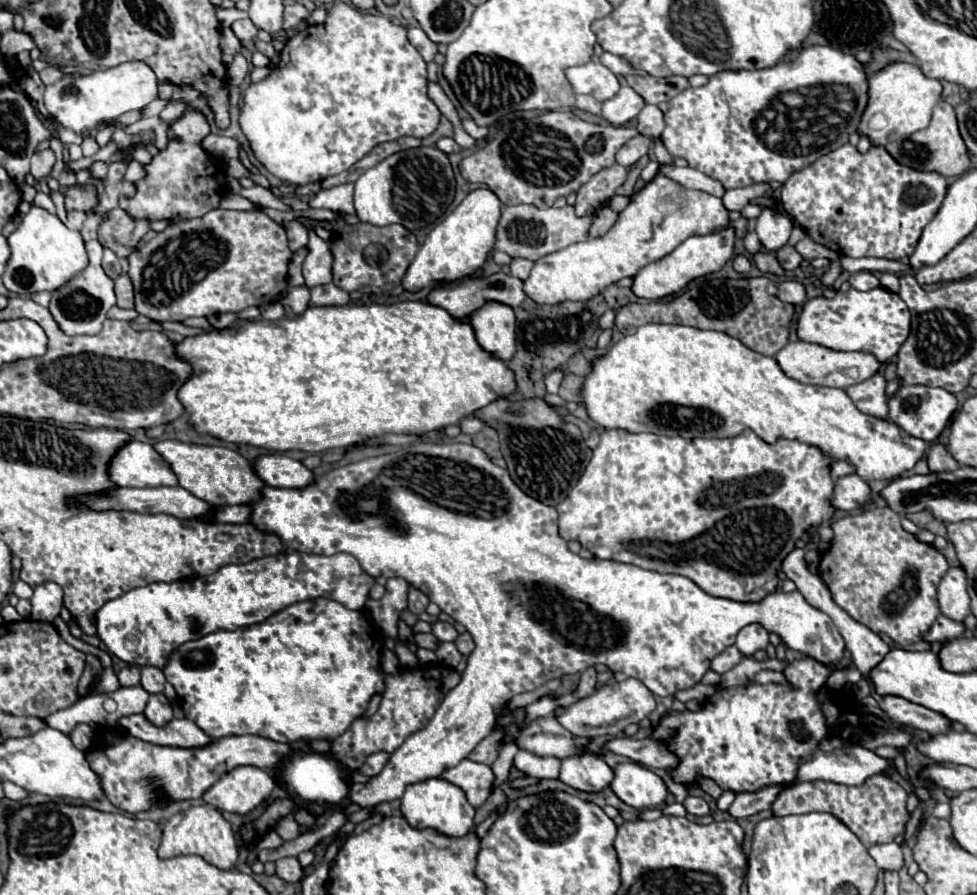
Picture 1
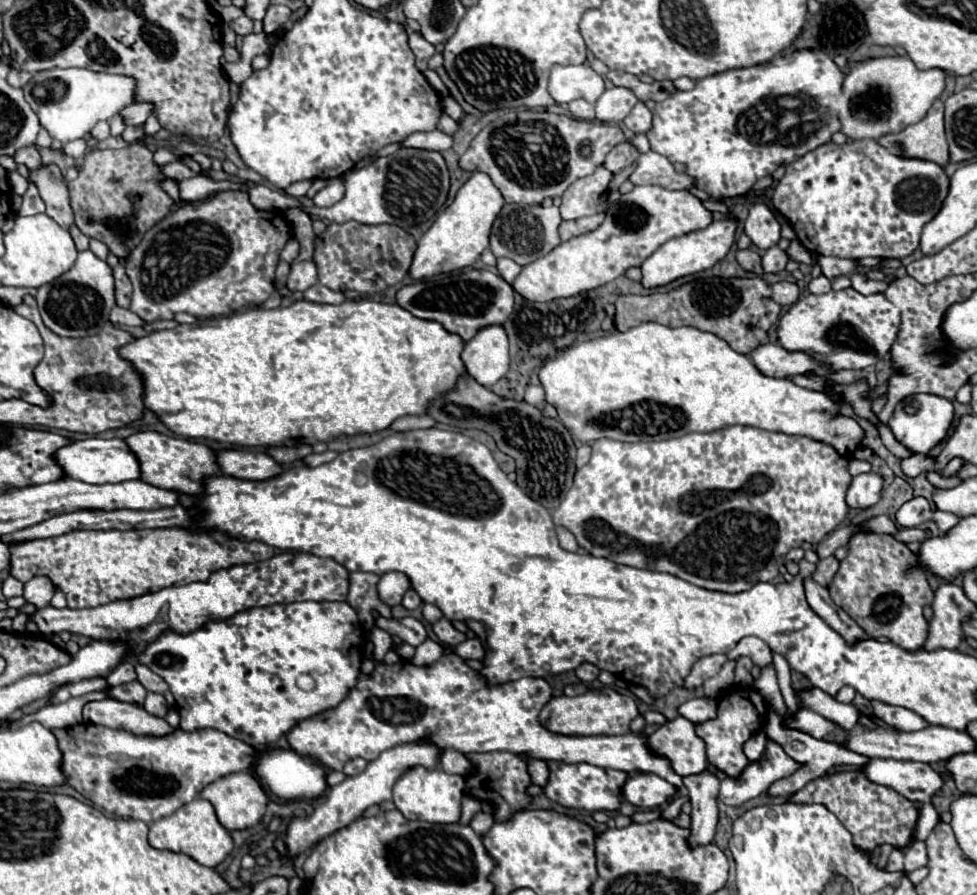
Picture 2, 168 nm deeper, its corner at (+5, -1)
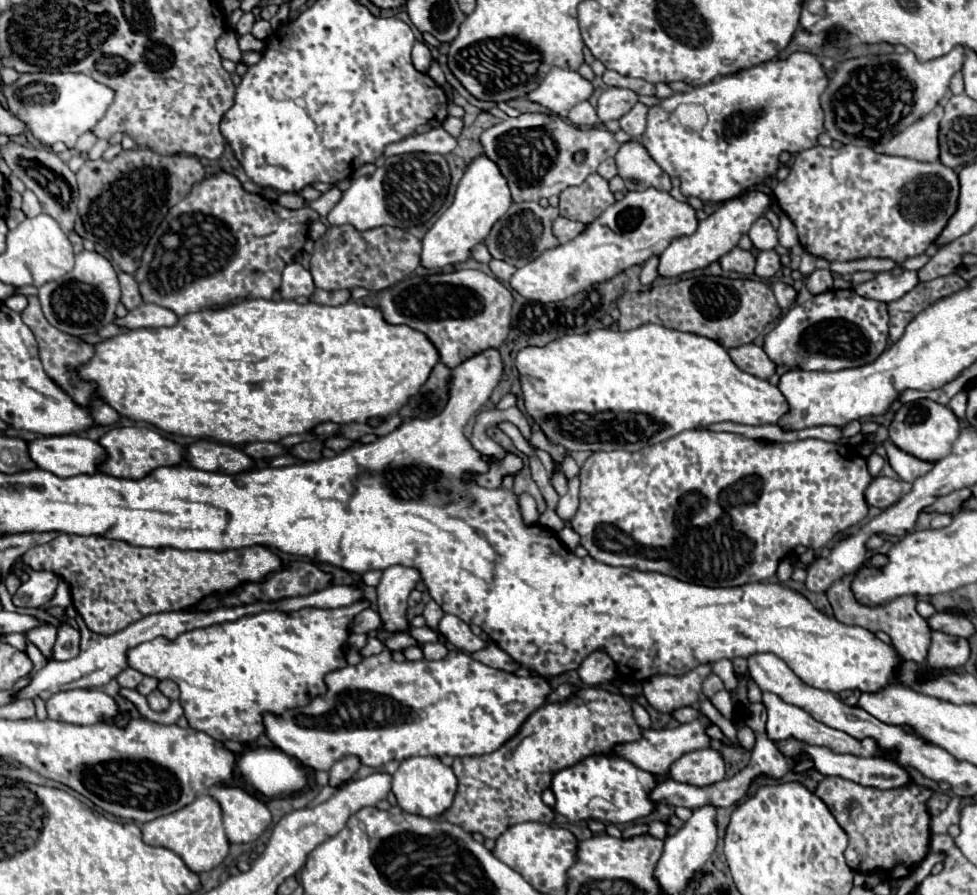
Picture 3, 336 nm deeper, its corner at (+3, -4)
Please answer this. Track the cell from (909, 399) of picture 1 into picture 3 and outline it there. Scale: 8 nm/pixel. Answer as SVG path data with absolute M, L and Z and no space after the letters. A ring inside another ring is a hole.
M917 400L917 402L909 402L903 404L895 416L893 422L889 426L889 438L895 446L899 446L903 452L919 458L919 460L927 460L927 462L937 462L941 458L945 458L951 452L953 442L959 436L959 420L953 414L953 410L949 410L943 404L937 404L933 400Z

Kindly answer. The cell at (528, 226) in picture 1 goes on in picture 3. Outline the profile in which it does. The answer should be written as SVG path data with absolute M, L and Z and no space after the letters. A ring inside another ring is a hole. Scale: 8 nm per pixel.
M521 202L521 204L513 204L507 214L495 222L495 226L491 228L489 236L485 238L485 246L491 252L493 258L497 260L505 260L507 264L521 268L527 262L539 258L545 250L559 246L559 240L553 236L551 228L553 222L559 218L559 210L553 206L541 208L537 202Z

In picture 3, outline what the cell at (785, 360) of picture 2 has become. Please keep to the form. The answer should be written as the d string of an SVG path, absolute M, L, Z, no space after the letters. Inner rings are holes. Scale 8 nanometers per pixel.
M745 344L745 346L739 346L739 348L731 348L729 354L741 370L755 374L757 378L769 380L777 370L775 362L771 362L771 358L767 358L765 350L757 344Z

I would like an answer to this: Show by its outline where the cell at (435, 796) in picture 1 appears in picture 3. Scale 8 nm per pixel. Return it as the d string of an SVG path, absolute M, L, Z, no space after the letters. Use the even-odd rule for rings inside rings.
M435 756L407 758L393 774L393 794L397 798L397 804L409 814L419 814L425 818L443 816L451 808L451 802L455 800L455 790L457 790L457 778L453 770L441 764L441 760Z

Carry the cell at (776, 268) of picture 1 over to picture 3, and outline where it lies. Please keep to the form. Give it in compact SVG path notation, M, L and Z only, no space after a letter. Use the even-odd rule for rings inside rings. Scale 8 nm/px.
M733 248L719 262L721 262L723 270L735 270L735 272L747 274L747 276L751 276L755 272L755 256L741 248Z

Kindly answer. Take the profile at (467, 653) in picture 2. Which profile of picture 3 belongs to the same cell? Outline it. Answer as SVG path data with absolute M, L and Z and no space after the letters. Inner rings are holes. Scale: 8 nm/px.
M489 642L483 650L477 650L471 654L475 660L491 666L491 668L497 668L497 670L503 670L503 672L515 672L519 668L517 662L511 660L511 656L507 652L503 652L501 648L497 648L493 642Z

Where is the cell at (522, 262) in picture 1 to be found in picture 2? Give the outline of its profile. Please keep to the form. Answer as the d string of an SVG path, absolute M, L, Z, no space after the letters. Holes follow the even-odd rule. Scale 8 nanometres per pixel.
M497 259L497 271L507 283L513 283L513 279L521 273L521 267L511 259Z

